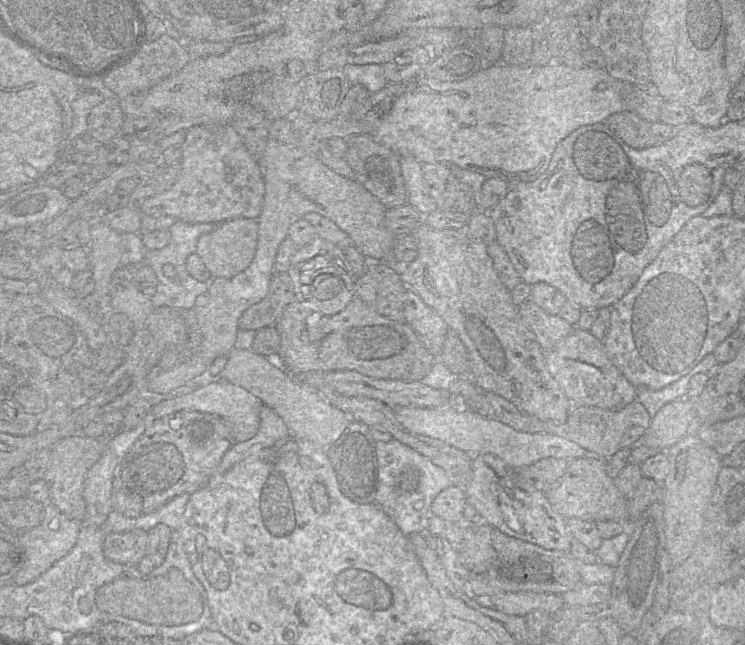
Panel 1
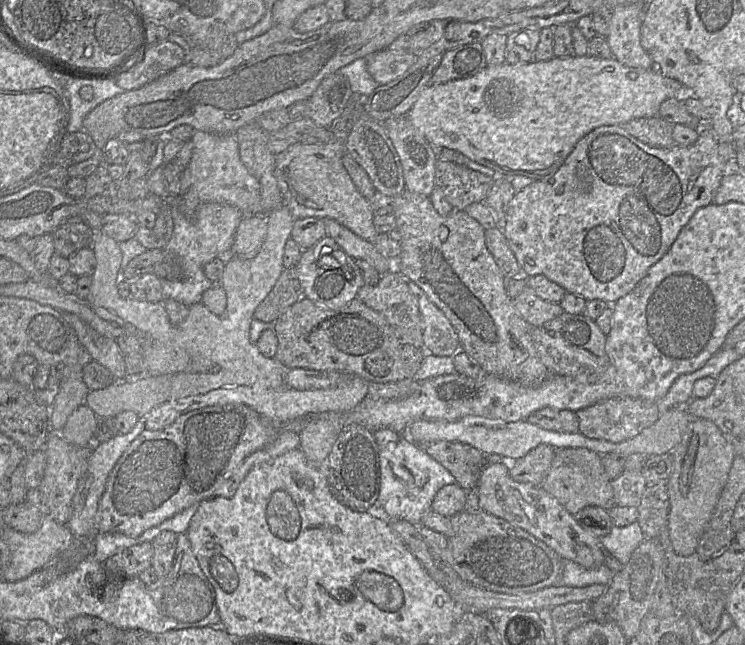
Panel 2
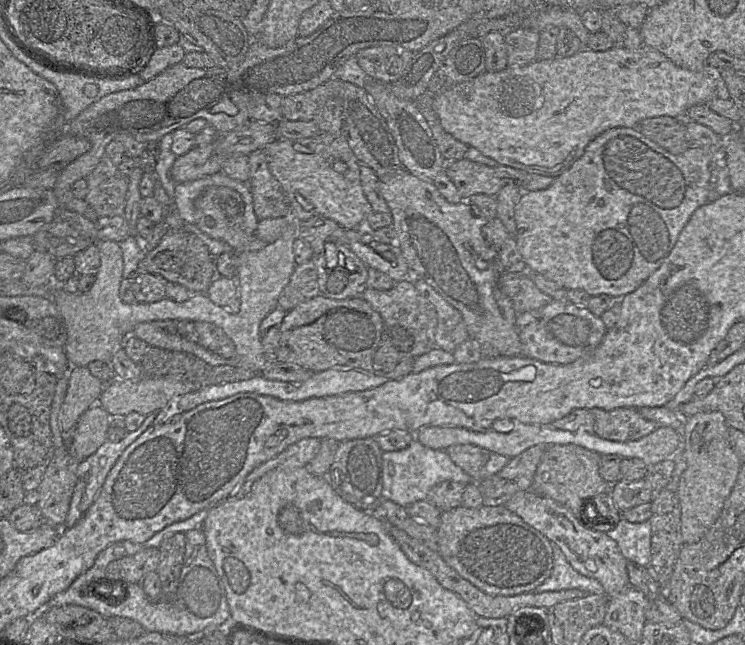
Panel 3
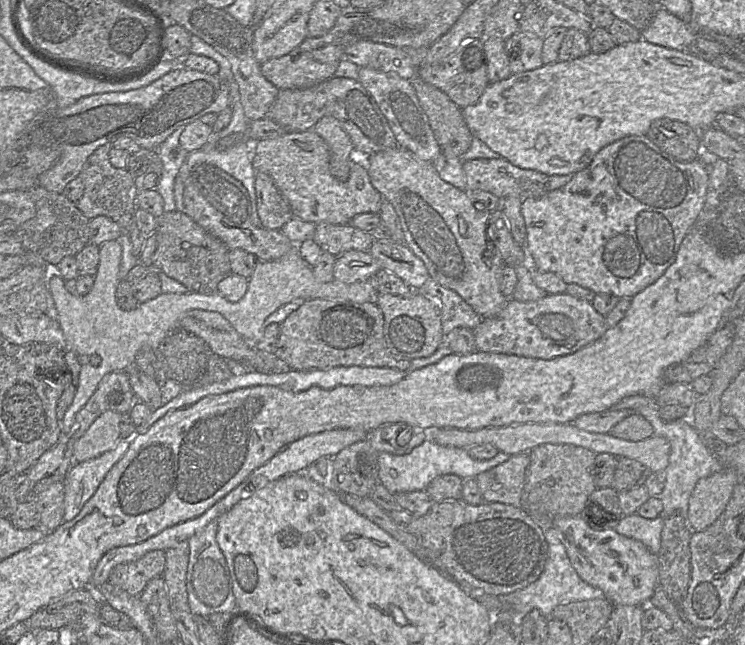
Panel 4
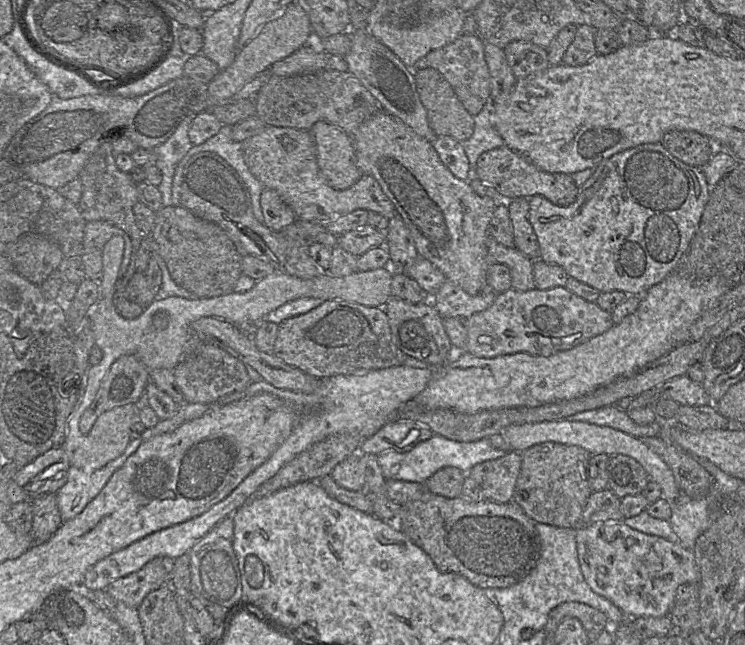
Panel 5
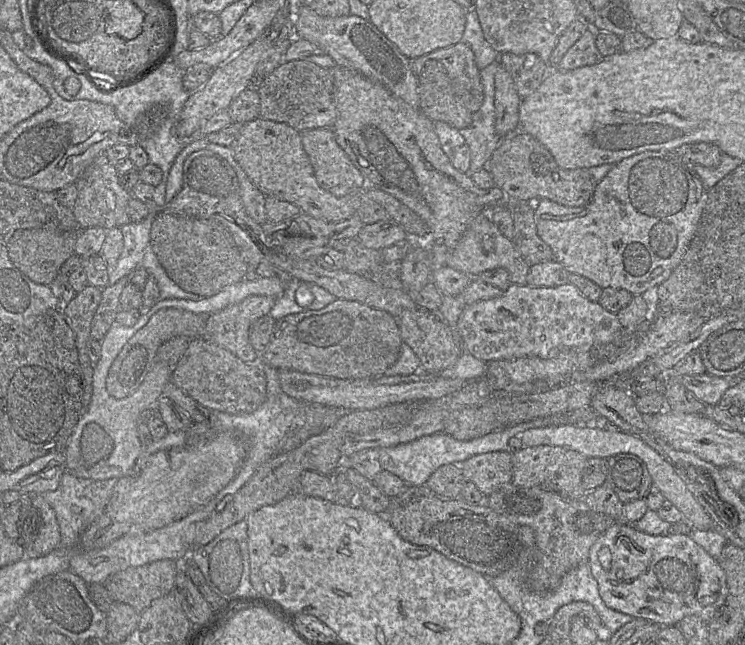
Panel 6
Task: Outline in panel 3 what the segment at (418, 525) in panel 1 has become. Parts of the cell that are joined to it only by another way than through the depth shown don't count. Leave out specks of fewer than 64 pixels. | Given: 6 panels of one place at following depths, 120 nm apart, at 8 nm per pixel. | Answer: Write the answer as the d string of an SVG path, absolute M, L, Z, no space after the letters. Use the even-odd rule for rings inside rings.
M414 439L402 450L382 453L382 499L406 507L416 501L426 500L435 485L447 480L463 485L472 482L471 477L452 461L445 450L431 449Z

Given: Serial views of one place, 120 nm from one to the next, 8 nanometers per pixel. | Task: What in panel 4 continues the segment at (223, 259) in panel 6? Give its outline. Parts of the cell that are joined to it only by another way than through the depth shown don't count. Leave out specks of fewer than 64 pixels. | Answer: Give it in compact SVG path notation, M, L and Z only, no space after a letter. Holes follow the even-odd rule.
M163 212L156 218L154 233L157 248L152 256L152 267L183 284L189 292L217 293L219 282L232 274L230 249L184 212Z

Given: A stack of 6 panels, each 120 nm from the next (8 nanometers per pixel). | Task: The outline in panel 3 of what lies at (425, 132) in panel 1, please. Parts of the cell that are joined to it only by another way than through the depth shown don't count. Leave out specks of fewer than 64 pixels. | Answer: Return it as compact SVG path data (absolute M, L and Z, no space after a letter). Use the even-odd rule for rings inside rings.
M614 45L607 51L592 51L583 48L581 51L569 57L554 57L542 61L535 60L524 66L507 66L506 69L499 72L485 71L472 80L458 84L440 94L436 94L434 109L442 127L447 133L468 147L478 149L483 155L492 158L498 164L520 169L530 174L557 177L566 171L584 153L586 146L593 138L605 130L615 127L633 128L637 122L657 116L677 118L685 114L693 105L707 104L707 102L716 98L717 77L721 76L710 70L693 72L679 67L660 52L652 48L647 48L646 46L642 46L640 49L634 51L622 45Z

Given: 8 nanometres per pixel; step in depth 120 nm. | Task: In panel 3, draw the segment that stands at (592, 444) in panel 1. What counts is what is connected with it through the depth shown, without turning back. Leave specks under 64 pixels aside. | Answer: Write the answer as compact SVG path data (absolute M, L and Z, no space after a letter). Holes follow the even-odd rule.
M589 409L594 416L593 433L603 439L628 442L653 432L658 424L644 418L637 409Z

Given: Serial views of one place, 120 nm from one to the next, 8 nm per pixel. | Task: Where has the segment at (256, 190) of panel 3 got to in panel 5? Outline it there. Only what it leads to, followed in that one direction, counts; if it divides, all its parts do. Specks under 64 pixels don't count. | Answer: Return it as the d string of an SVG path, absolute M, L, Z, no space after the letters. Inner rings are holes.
M264 188L261 193L264 224L273 231L281 231L297 220L294 211L275 190Z

